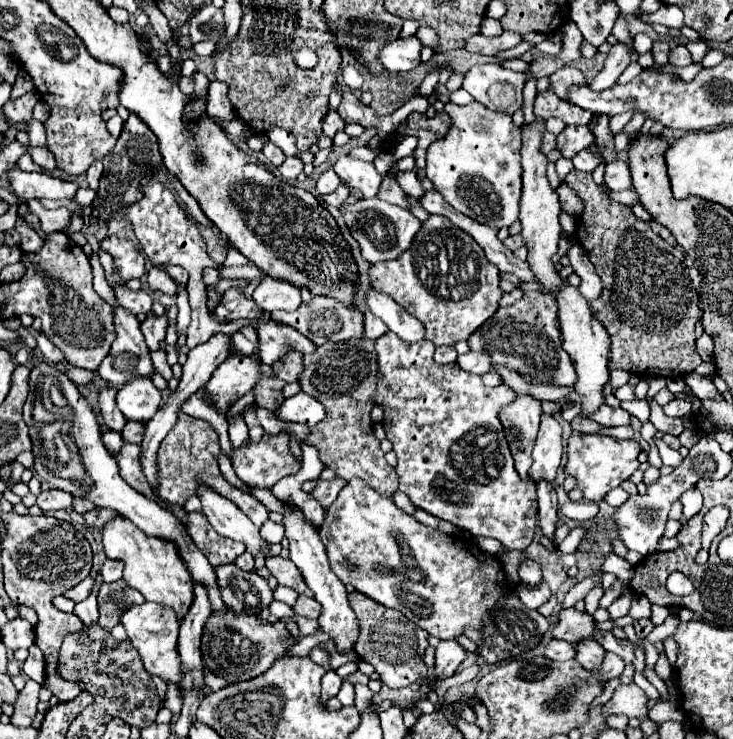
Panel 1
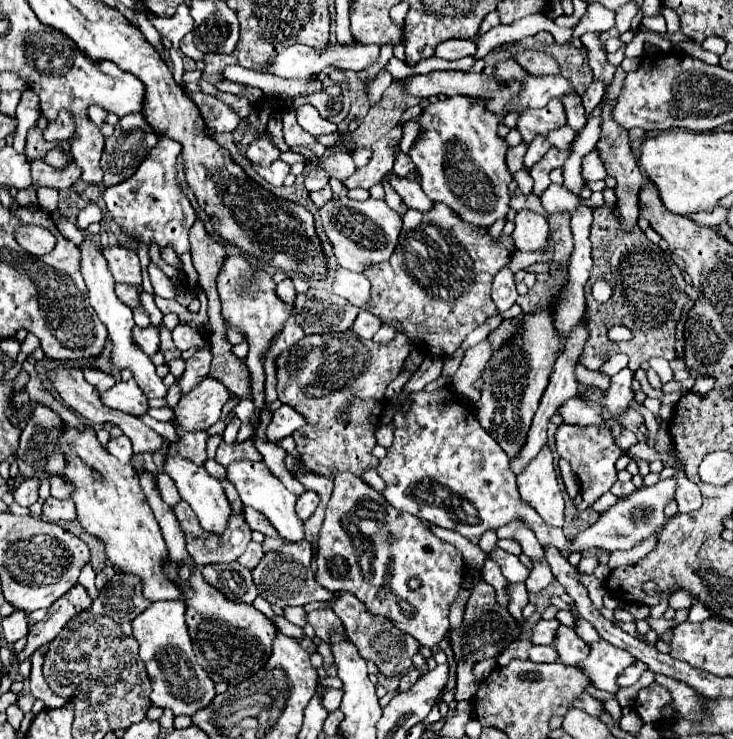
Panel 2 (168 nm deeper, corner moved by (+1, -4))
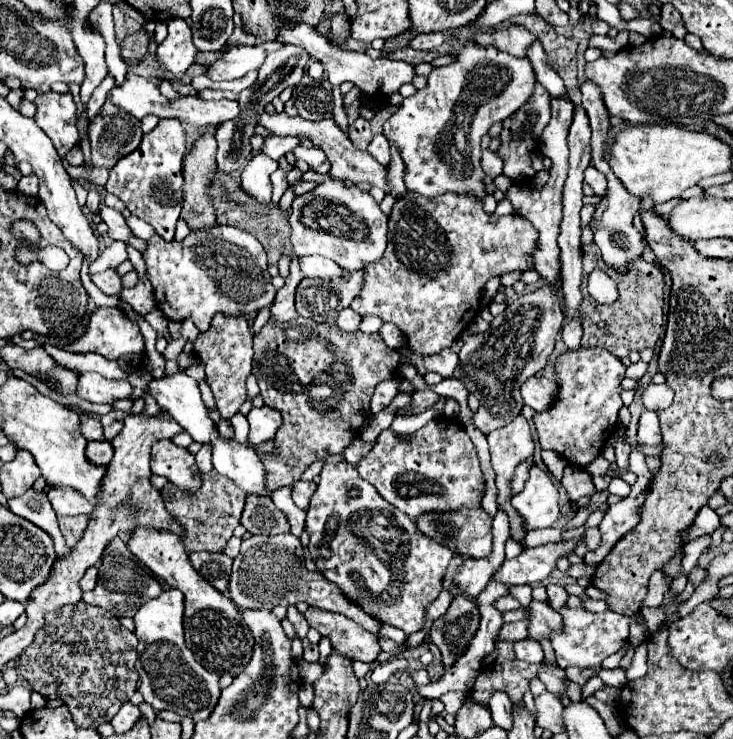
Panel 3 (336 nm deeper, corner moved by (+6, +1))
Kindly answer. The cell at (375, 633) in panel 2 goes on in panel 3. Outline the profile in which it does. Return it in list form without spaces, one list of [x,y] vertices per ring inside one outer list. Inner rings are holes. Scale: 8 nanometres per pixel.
[[[278,534],[278,536],[252,536],[244,540],[240,550],[240,558],[234,560],[232,566],[232,584],[230,584],[230,598],[236,602],[238,608],[244,610],[272,610],[274,606],[290,606],[298,602],[308,602],[310,606],[318,606],[330,612],[344,614],[360,624],[364,630],[380,636],[380,620],[366,614],[360,606],[348,600],[342,590],[326,580],[320,572],[310,572],[304,564],[302,542],[294,534]]]

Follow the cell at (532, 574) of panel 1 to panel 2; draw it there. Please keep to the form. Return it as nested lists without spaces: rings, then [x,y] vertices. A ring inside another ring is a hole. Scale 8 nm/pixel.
[[[493,549],[491,553],[487,553],[487,557],[493,559],[493,561],[499,565],[501,573],[503,573],[505,579],[511,581],[511,583],[523,583],[523,581],[529,577],[529,569],[519,561],[517,555],[505,553],[505,551],[501,551],[501,549]]]

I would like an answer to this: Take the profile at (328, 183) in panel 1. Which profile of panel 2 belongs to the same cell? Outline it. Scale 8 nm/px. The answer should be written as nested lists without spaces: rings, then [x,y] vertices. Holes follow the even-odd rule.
[[[313,167],[307,175],[305,175],[305,189],[307,191],[319,191],[319,189],[323,189],[325,185],[329,183],[329,175],[323,171],[323,169],[319,169],[319,167]]]

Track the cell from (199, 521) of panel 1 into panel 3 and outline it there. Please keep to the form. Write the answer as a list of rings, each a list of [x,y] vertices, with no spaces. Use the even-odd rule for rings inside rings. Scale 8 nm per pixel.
[[[216,470],[202,474],[202,490],[200,494],[180,494],[176,486],[170,482],[162,488],[162,498],[168,514],[180,524],[182,528],[182,542],[186,552],[224,552],[226,542],[232,538],[234,528],[240,524],[240,516],[244,510],[246,494]]]

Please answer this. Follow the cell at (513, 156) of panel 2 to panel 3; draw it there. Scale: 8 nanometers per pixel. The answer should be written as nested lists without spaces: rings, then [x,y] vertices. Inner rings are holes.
[[[484,150],[484,154],[482,154],[482,166],[484,166],[486,176],[496,178],[496,176],[502,174],[504,162],[502,162],[500,158],[502,158],[502,156],[500,156],[498,152],[494,152],[494,150]]]

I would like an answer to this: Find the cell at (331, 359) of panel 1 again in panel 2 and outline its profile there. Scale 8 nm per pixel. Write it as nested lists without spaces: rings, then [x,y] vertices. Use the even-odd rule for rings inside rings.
[[[351,329],[345,333],[333,335],[305,335],[297,347],[283,351],[277,357],[277,397],[281,403],[291,405],[297,413],[305,417],[305,427],[293,431],[293,439],[297,445],[297,453],[307,469],[317,471],[325,477],[335,477],[335,473],[349,471],[361,475],[367,467],[377,467],[379,459],[371,455],[375,447],[375,419],[381,417],[385,407],[385,389],[399,375],[409,351],[413,349],[411,341],[397,333],[393,343],[381,347],[379,343],[359,339]]]

